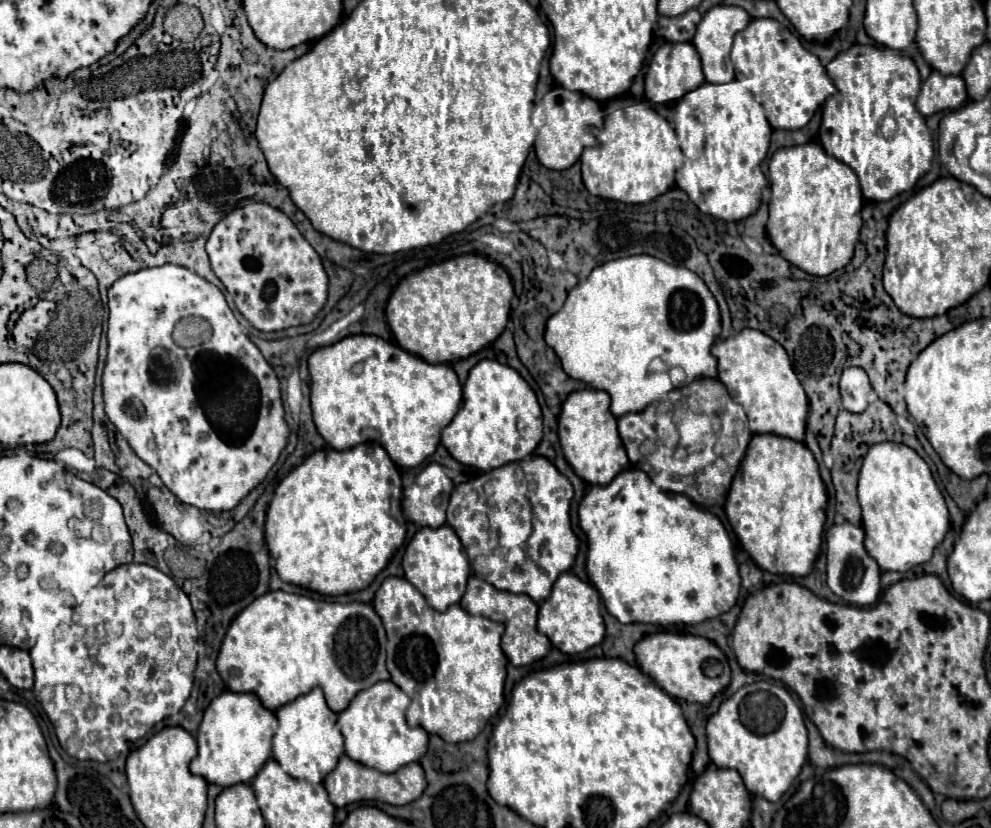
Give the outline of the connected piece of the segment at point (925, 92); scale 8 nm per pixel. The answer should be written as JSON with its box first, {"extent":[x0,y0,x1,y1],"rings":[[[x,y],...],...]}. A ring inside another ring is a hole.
{"extent":[916,70,968,116],"rings":[[[936,70],[922,84],[916,108],[922,116],[932,116],[934,112],[944,112],[960,108],[968,100],[962,76],[944,76]]]}

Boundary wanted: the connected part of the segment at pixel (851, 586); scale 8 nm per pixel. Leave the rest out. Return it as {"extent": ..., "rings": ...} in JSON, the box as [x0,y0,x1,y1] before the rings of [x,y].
{"extent":[826,522,880,606],"rings":[[[840,522],[826,532],[826,556],[828,556],[828,586],[830,590],[850,604],[870,606],[880,594],[880,568],[864,550],[864,530],[850,522]]]}

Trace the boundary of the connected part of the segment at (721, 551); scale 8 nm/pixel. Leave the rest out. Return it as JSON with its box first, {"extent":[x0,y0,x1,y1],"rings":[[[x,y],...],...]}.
{"extent":[578,470,740,624],"rings":[[[624,470],[608,486],[592,486],[578,508],[580,528],[588,540],[586,574],[600,592],[606,610],[622,624],[700,624],[736,606],[740,594],[738,564],[722,522],[698,508],[684,494],[662,492],[646,472]]]}

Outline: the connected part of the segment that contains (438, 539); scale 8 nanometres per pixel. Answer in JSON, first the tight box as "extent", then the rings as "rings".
{"extent":[402,526,470,612],"rings":[[[450,526],[418,530],[412,542],[406,546],[402,568],[404,568],[406,580],[414,584],[424,594],[426,602],[438,612],[444,612],[448,606],[460,602],[466,590],[466,580],[470,576],[466,550]]]}

